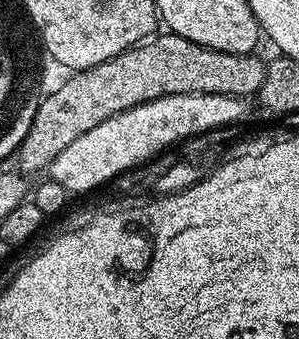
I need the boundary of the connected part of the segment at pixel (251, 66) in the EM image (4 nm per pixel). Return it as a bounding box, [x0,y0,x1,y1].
[16,31,267,173]

